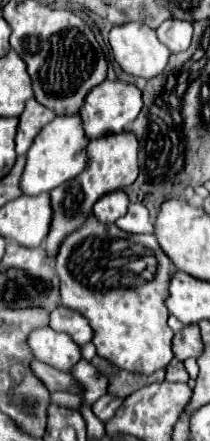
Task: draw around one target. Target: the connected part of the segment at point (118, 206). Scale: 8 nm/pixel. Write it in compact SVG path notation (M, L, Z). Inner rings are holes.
M116 191L108 193L94 205L94 217L104 225L112 225L126 213L126 209L128 209L128 195L124 191Z

